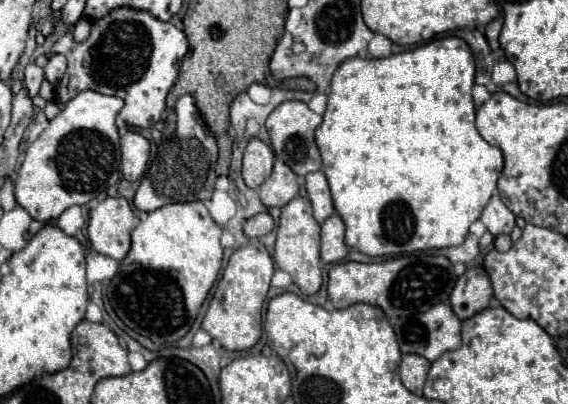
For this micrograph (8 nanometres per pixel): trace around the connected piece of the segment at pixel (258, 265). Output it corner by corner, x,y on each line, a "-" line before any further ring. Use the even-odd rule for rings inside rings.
273,220
273,230
261,238
248,239
247,246
241,246
231,254
229,264
219,280
219,286
211,298
207,314
201,322
201,328
211,334
225,350
249,350
261,338
261,314
263,302
267,298
269,280
275,288
285,288
291,284
291,276
285,270
275,270
271,250
276,241
276,226
-
270,255
270,256
269,256
-
275,272
275,274
273,274

